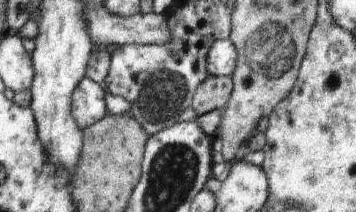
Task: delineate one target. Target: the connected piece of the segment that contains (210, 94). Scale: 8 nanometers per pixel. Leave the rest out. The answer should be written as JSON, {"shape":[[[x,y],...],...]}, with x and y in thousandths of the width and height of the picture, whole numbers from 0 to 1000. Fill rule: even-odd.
{"shape":[[[587,358],[553,425],[539,509],[556,552],[598,519],[626,524],[643,476],[652,420],[652,358]]]}

